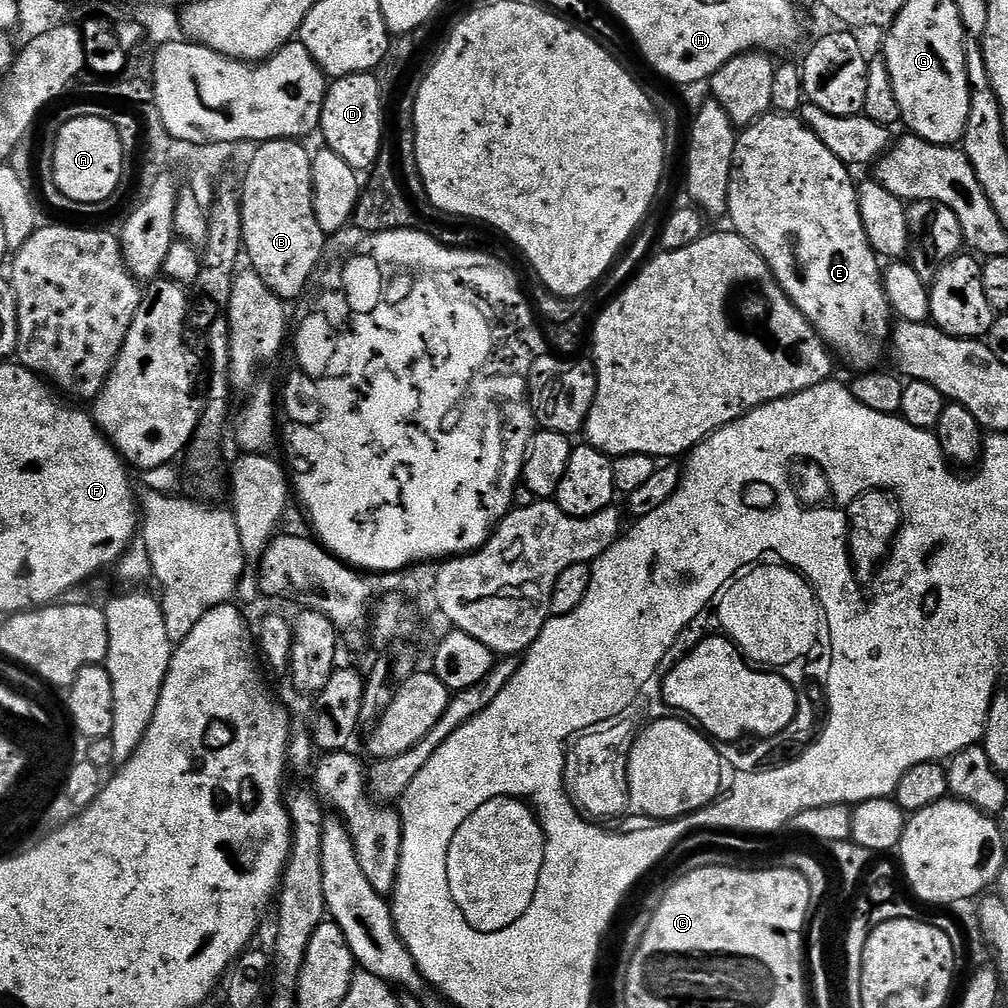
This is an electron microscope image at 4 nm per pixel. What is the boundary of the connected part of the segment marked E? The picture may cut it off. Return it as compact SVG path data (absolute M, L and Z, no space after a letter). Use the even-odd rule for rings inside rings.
M773 110L762 119L747 125L736 137L736 158L732 161L732 173L730 174L727 219L732 220L731 227L736 233L742 238L746 238L746 242L750 242L750 246L754 246L754 250L758 250L758 254L762 254L762 258L770 266L774 278L790 298L790 302L794 302L794 306L798 306L798 310L802 310L802 314L810 322L813 330L824 339L824 344L833 357L839 363L841 360L846 367L853 368L851 370L853 373L859 374L871 372L881 367L880 359L886 356L890 348L894 317L890 302L886 298L881 261L870 246L870 242L866 238L866 230L862 226L858 184L857 181L852 181L852 176L848 172L851 172L849 165L842 163L834 154L830 154L830 150L826 150L826 146L818 138L818 134L811 132L799 115Z

